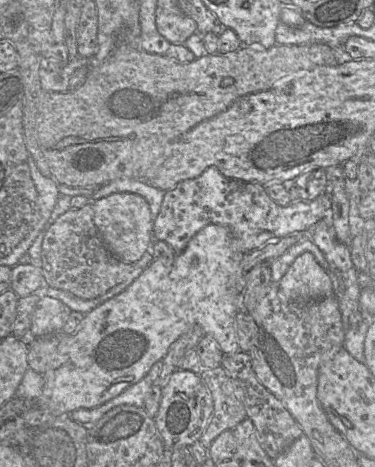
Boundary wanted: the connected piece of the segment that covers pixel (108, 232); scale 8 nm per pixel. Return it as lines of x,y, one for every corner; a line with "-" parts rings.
114,193
95,202
94,224
109,251
121,261
134,264
153,242
153,220
147,201
134,193

